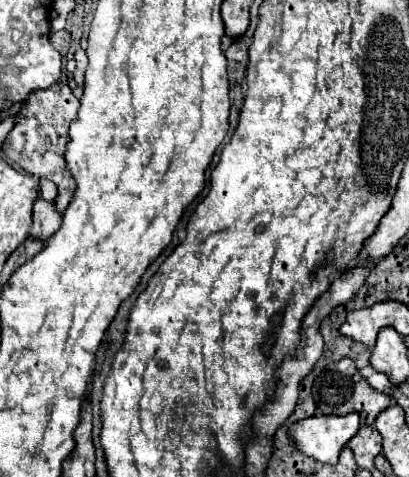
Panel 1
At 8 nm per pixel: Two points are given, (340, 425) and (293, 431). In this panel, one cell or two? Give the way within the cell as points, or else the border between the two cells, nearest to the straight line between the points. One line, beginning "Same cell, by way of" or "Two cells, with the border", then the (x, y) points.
Same cell, by way of (333, 433)

